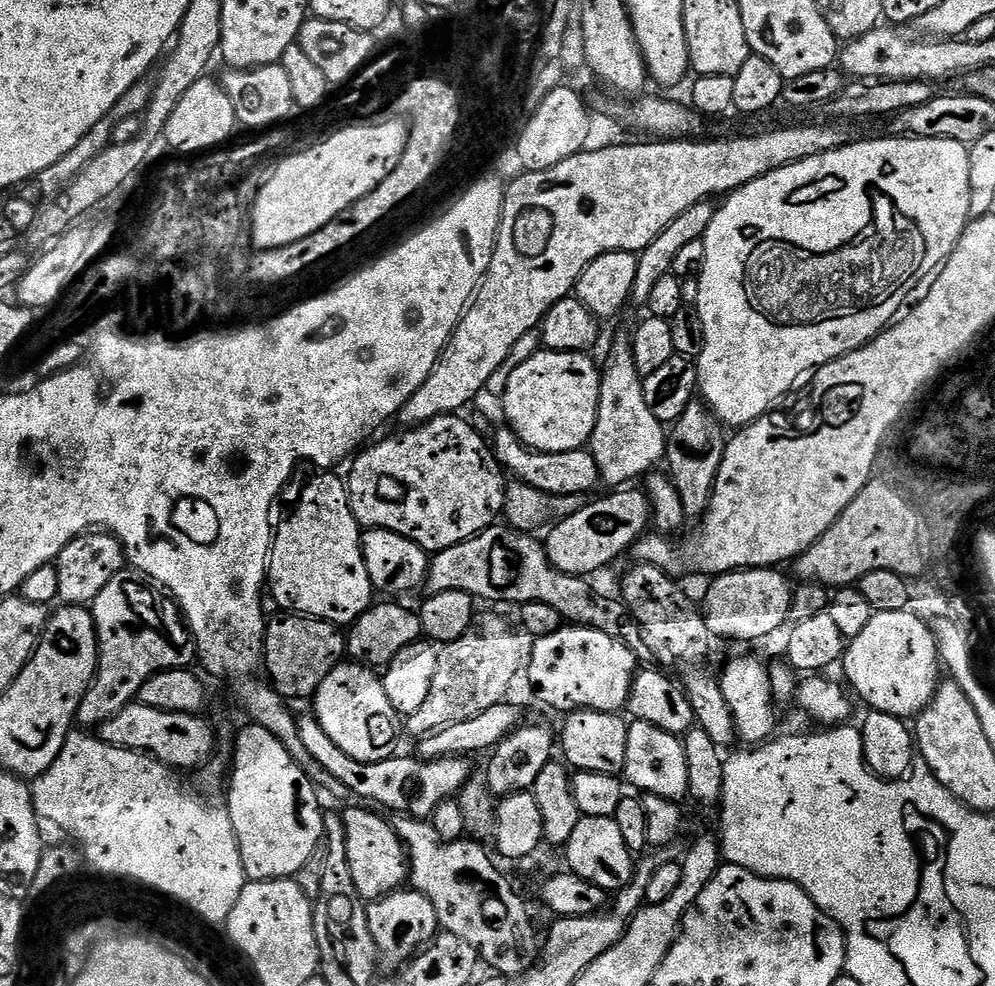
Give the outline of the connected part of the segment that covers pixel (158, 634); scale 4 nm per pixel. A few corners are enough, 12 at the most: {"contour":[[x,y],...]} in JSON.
{"contour":[[142,572],[110,578],[90,611],[96,679],[76,719],[105,724],[196,641]]}

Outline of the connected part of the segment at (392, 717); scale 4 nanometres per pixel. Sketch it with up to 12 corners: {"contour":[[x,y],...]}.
{"contour":[[341,662],[314,715],[358,762],[397,755],[402,717],[383,679]]}

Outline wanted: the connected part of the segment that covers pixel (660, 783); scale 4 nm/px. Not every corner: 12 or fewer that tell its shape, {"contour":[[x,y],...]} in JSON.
{"contour":[[628,725],[622,776],[641,793],[688,796],[683,739]]}

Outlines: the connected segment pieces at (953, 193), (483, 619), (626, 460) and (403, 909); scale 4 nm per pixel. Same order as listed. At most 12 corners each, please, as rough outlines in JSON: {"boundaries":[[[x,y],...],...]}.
{"boundaries":[[[857,139],[703,239],[698,392],[739,430],[970,223],[969,145]],[[496,612],[436,653],[406,732],[478,718],[509,699],[526,636]],[[631,333],[612,342],[588,450],[623,487],[667,457]],[[401,890],[368,904],[381,961],[407,965],[436,939],[434,902]]]}

